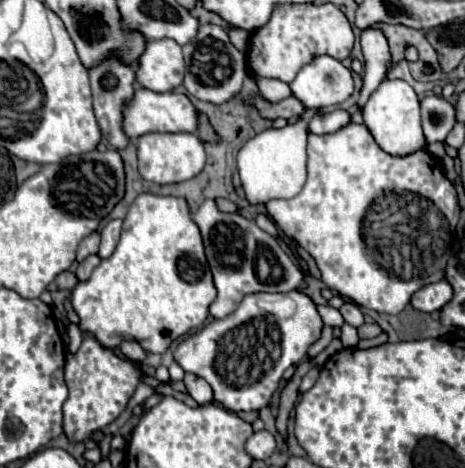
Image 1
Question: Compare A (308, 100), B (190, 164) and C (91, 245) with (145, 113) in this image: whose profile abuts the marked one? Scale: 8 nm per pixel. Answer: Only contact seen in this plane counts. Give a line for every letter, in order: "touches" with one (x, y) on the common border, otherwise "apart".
A: apart
B: touches (165, 132)
C: apart

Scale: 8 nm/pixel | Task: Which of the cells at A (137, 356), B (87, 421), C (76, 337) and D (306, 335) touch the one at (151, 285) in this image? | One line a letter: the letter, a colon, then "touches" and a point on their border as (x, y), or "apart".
A: touches (135, 342)
B: touches (99, 343)
C: touches (81, 330)
D: touches (191, 332)

